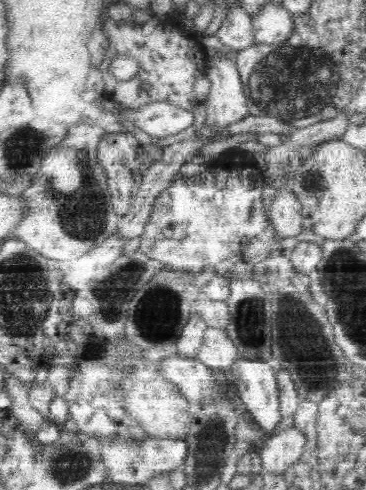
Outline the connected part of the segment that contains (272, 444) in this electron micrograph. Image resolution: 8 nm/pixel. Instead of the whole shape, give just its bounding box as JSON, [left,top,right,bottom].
[258,427,306,473]

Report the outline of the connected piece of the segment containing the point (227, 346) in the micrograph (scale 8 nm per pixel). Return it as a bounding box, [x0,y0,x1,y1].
[197,327,238,374]

